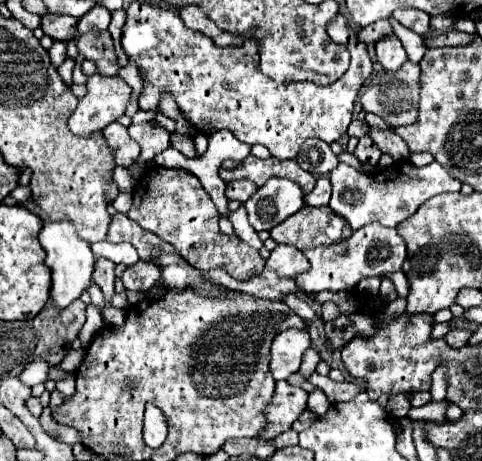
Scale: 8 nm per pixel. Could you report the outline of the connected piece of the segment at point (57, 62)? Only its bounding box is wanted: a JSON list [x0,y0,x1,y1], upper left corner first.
[50,41,68,67]

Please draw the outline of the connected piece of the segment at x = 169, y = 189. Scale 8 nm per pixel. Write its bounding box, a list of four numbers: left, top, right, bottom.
[126,167,264,281]

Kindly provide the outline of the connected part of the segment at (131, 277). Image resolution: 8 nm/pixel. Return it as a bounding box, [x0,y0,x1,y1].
[122,261,160,293]

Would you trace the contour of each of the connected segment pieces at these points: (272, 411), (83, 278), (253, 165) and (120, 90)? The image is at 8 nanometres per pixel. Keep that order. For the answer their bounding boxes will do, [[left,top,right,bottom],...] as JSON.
[[258,381,306,441],[40,219,94,311],[218,155,316,195],[68,75,132,137]]

